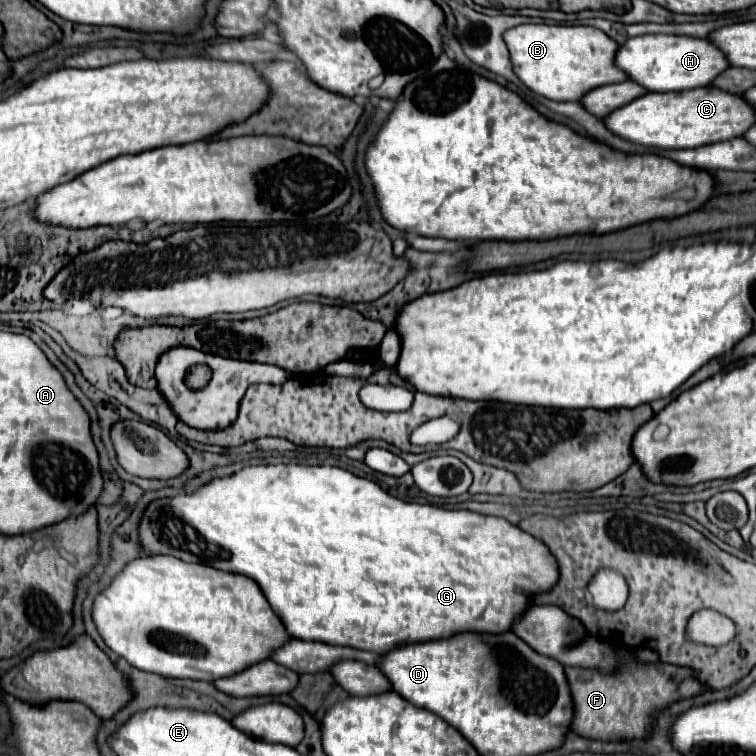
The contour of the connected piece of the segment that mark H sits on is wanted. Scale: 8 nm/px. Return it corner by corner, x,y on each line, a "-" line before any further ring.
640,35
630,37
626,45
618,49
616,65
630,75
632,81
640,83
648,91
684,91
706,87
726,71
728,63
724,63
724,55
712,47
706,39
684,37
684,35

